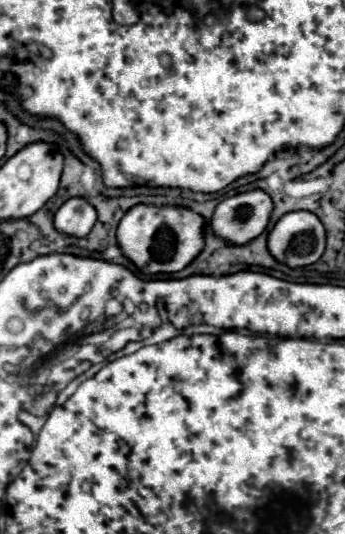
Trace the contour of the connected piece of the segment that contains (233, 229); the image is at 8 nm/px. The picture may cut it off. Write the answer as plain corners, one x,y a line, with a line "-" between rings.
261,189
233,195
215,207
211,231
231,245
249,243
265,231
271,209
273,201

